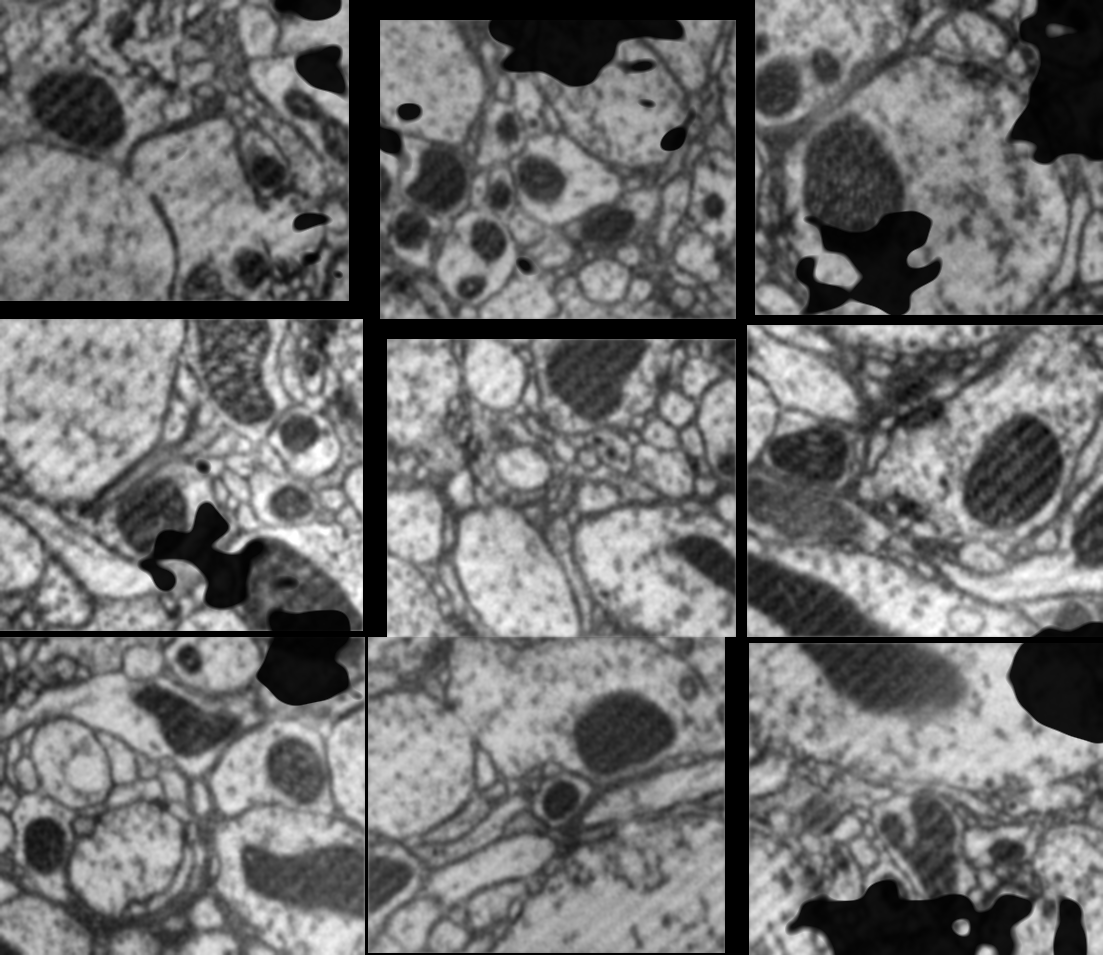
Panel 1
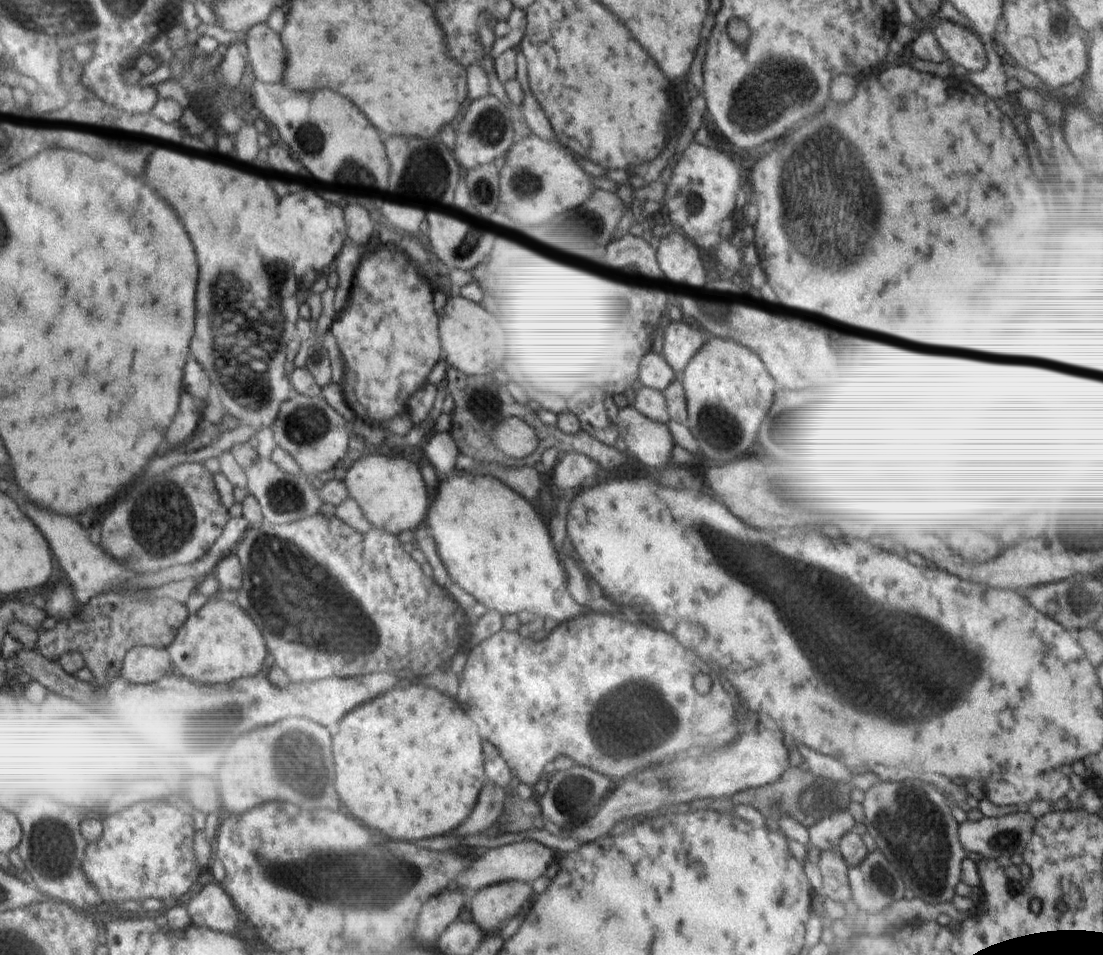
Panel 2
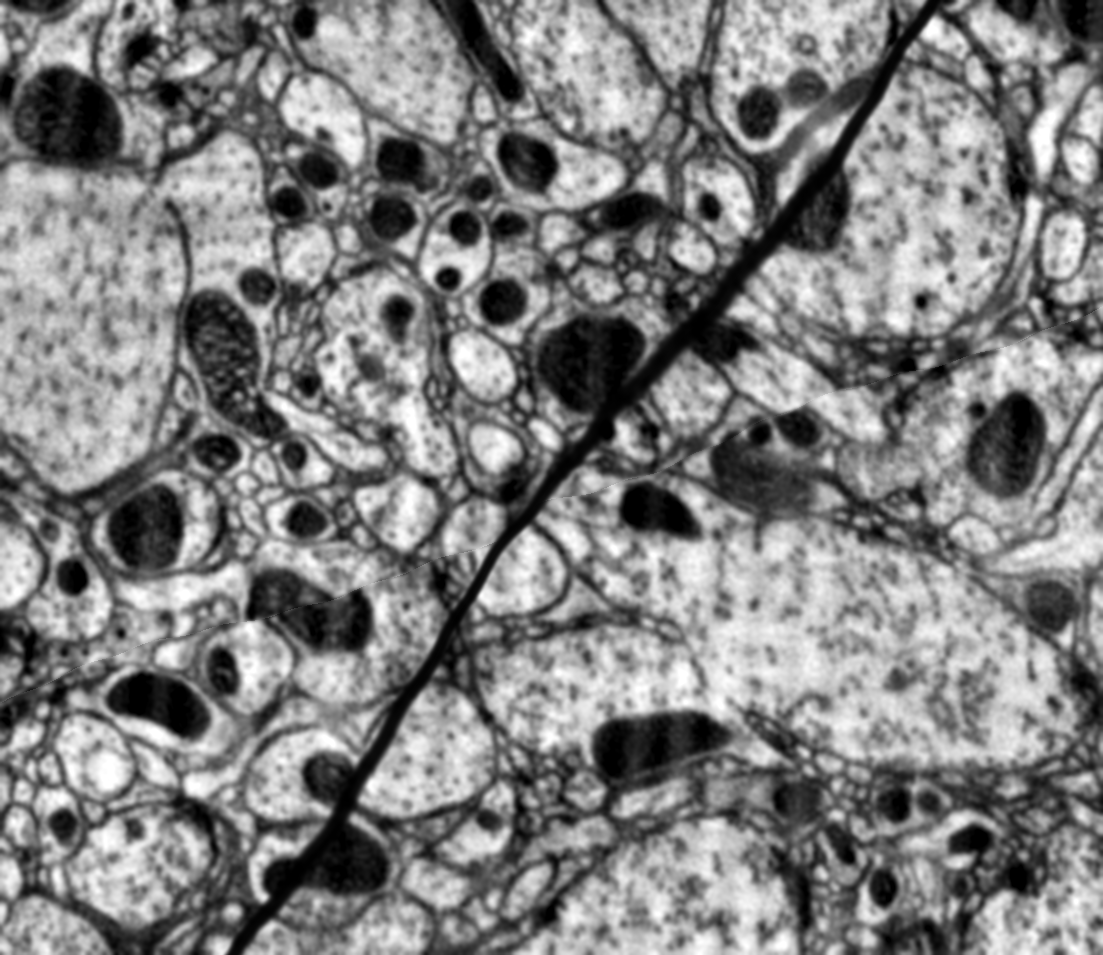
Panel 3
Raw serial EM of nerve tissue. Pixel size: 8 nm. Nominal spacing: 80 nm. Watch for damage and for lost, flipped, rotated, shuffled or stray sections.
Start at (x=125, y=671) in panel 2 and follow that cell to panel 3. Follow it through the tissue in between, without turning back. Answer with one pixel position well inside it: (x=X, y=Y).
(x=178, y=655)

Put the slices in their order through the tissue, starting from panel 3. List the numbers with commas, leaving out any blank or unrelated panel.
3, 1, 2

